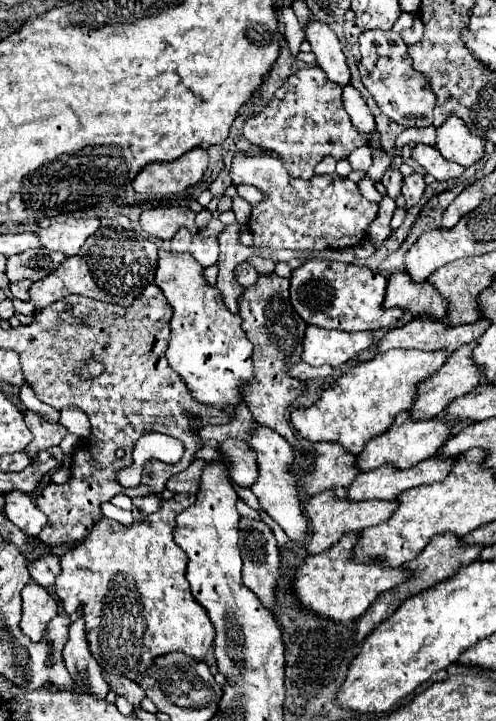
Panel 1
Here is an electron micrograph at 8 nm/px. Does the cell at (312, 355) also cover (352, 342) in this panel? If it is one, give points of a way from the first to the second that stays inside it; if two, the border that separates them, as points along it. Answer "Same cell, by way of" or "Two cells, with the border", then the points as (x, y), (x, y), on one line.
Same cell, by way of (330, 344)

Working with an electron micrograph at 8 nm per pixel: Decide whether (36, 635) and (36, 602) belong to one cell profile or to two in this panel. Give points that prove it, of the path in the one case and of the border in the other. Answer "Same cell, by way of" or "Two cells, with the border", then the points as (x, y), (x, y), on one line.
Same cell, by way of (33, 619)

